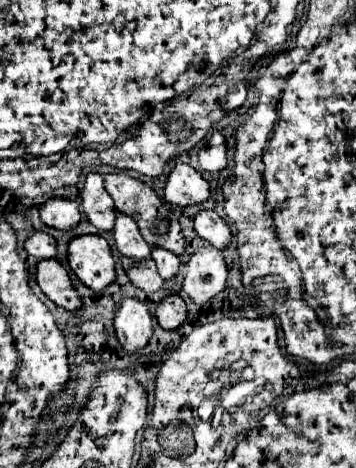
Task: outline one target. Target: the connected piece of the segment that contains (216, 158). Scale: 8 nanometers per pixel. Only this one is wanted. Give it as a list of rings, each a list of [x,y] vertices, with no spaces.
[[[214,134],[208,138],[206,146],[200,148],[198,152],[198,164],[200,170],[214,174],[222,168],[226,168],[228,158],[226,158],[226,144],[224,144],[224,136],[222,134]]]

